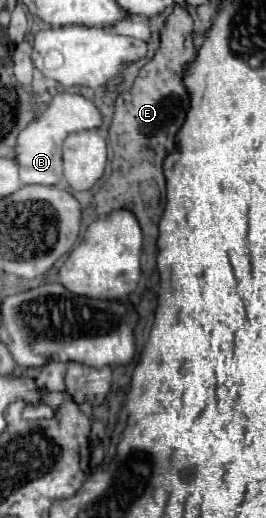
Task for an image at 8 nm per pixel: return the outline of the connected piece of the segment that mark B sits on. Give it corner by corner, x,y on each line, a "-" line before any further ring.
60,92
52,98
46,112
32,120
20,134
18,134
18,148
16,160
20,166
20,180
22,184
42,184
54,186
62,182
62,144
66,136
84,130
98,130
102,126
102,114
98,106
84,98
82,94
74,92

